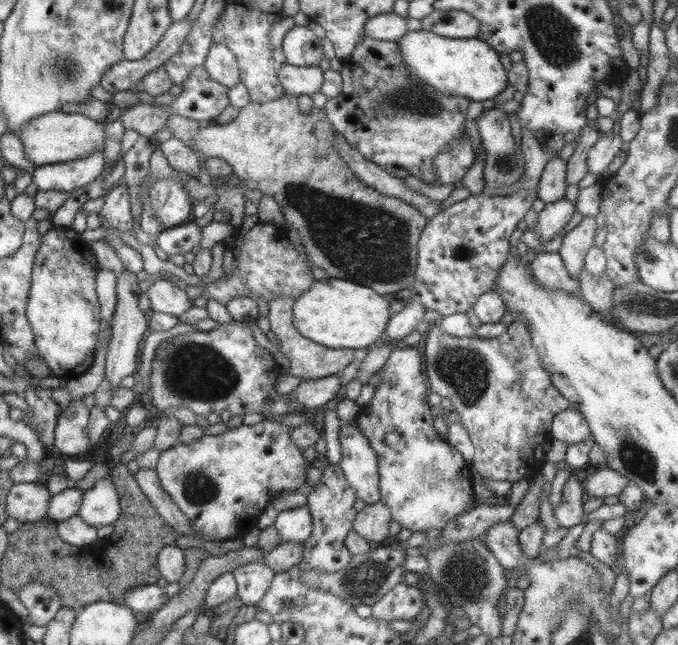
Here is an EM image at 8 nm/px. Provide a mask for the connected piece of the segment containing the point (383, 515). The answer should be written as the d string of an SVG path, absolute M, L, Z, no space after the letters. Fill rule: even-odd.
M379 501L367 504L358 511L353 519L352 529L372 545L376 545L388 536L387 530L391 520L391 510Z

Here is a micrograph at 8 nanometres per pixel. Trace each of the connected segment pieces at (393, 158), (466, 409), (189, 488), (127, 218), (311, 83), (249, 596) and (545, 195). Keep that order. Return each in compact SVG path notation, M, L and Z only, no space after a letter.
M364 37L355 45L355 49L344 61L344 66L346 73L350 75L349 95L347 86L342 84L340 94L327 99L322 109L332 130L343 136L361 156L387 174L403 180L405 177L414 176L424 183L435 184L437 178L434 177L432 159L445 144L463 134L469 100L461 96L446 96L422 82L419 77L409 74L405 63L401 61L401 49L395 41Z
M512 321L503 334L493 338L481 338L475 334L468 337L455 338L455 336L447 336L447 334L443 334L439 326L433 326L431 330L428 330L425 339L425 344L423 346L423 360L423 372L429 386L429 392L435 392L435 394L450 400L450 410L457 412L459 418L462 420L463 428L465 428L467 434L469 434L469 438L474 446L473 460L470 464L472 464L473 468L475 468L475 472L477 472L479 476L483 479L506 480L507 482L512 483L521 480L521 478L529 480L531 479L531 476L535 476L537 472L540 472L546 461L545 453L543 453L543 444L545 444L545 440L550 434L549 426L551 426L552 418L557 412L561 412L561 410L567 408L569 401L559 394L559 391L553 386L549 379L549 374L547 374L547 372L541 367L539 354L537 354L537 350L533 348L529 332L527 332L527 328L525 328L521 322Z
M263 419L253 425L242 424L218 435L204 435L188 444L177 442L171 448L159 453L155 472L163 490L189 519L191 534L203 540L225 541L242 538L249 529L256 526L259 515L271 500L283 490L299 488L305 481L307 469L314 463L301 454L289 438L291 428L277 420Z
M116 184L105 191L103 197L104 203L100 208L100 216L113 229L132 232L135 226L132 222L131 212L129 211L127 186Z
M285 63L277 66L276 75L283 87L284 95L310 96L320 92L323 83L322 71L317 65L299 67Z
M262 561L247 562L235 569L236 597L243 605L256 605L265 595L273 572Z
M543 146L543 148L550 155L550 160L541 172L536 198L539 198L546 205L564 198L566 162L559 157L557 158L557 151L547 148L547 146Z

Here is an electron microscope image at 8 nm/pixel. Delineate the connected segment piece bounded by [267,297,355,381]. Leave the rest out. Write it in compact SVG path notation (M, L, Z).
M277 297L271 299L268 304L268 322L269 330L274 333L275 339L277 340L279 350L289 360L288 374L292 377L297 377L303 381L315 380L326 378L340 373L348 364L354 361L353 348L327 348L321 344L311 342L311 340L301 336L293 321L291 321L291 306L293 306L295 299L291 297Z

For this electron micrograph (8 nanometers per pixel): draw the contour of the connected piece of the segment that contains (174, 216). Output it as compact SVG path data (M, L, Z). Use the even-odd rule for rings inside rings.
M181 177L155 180L149 197L153 214L162 228L177 227L192 219L193 200Z

